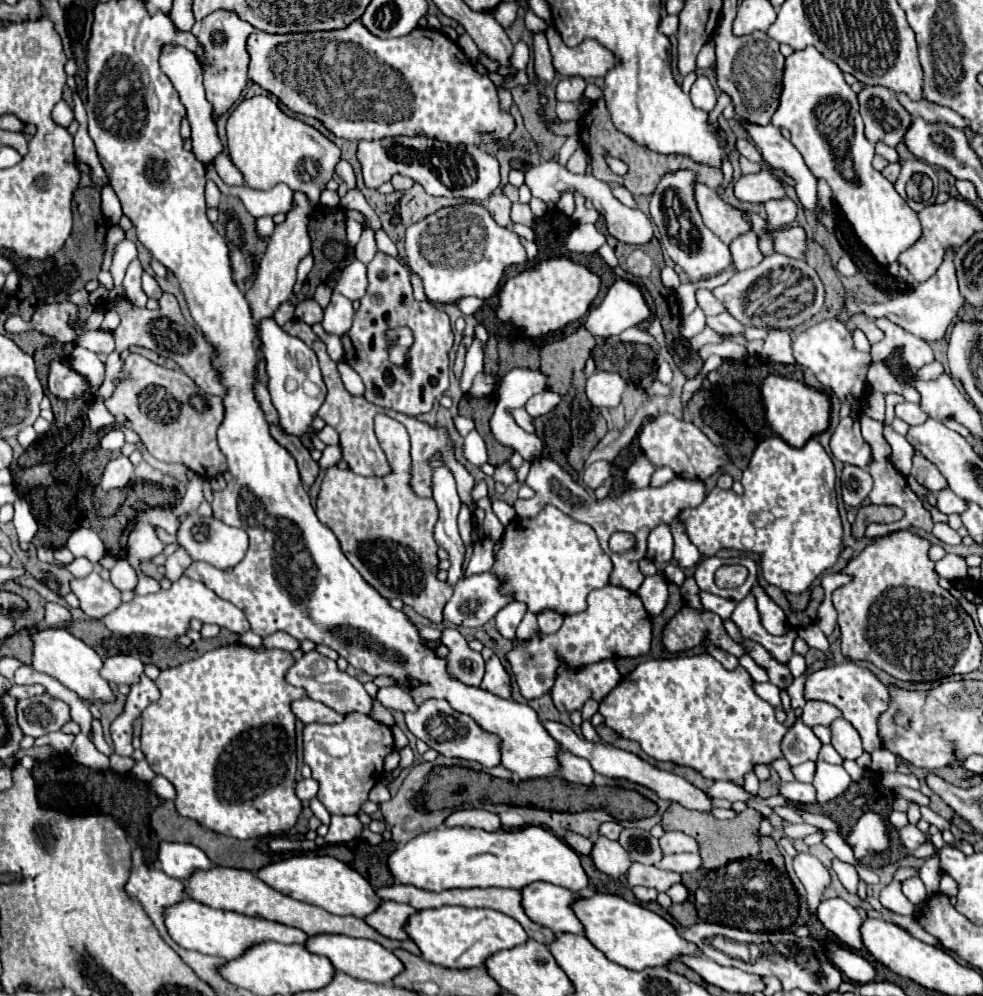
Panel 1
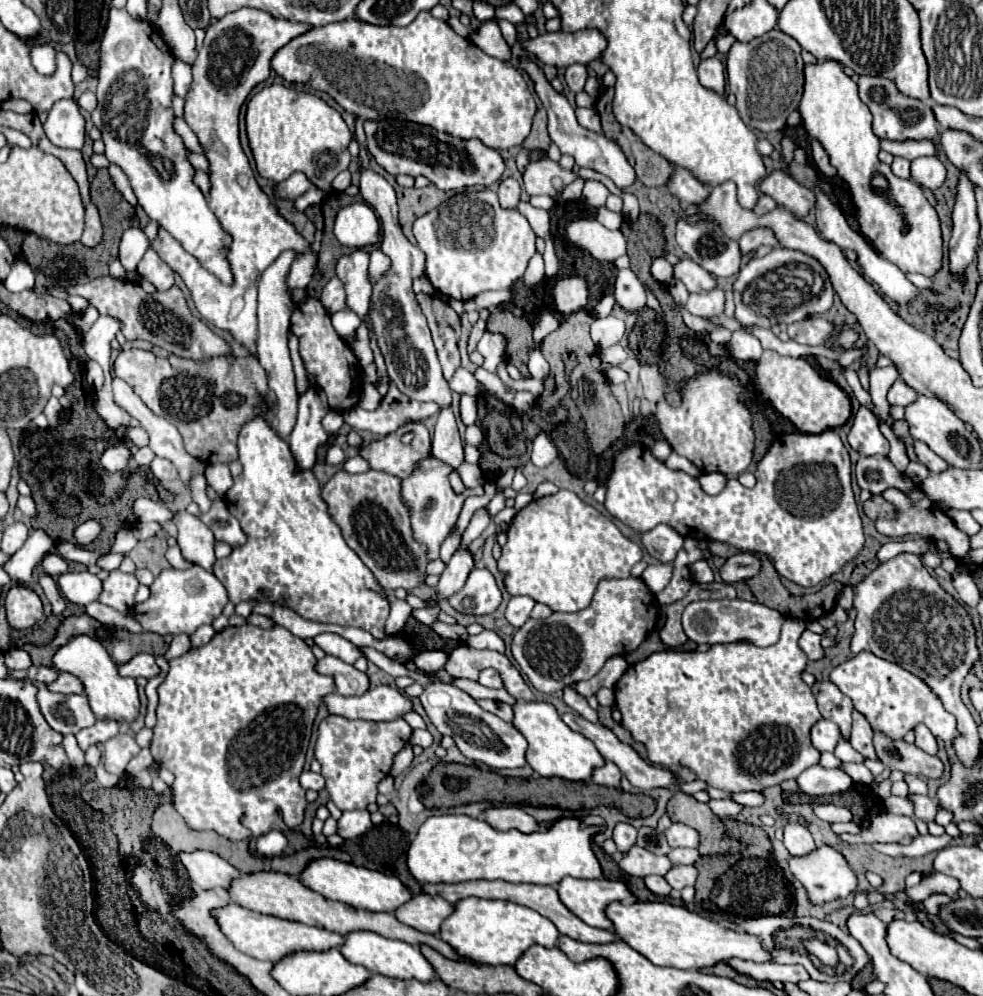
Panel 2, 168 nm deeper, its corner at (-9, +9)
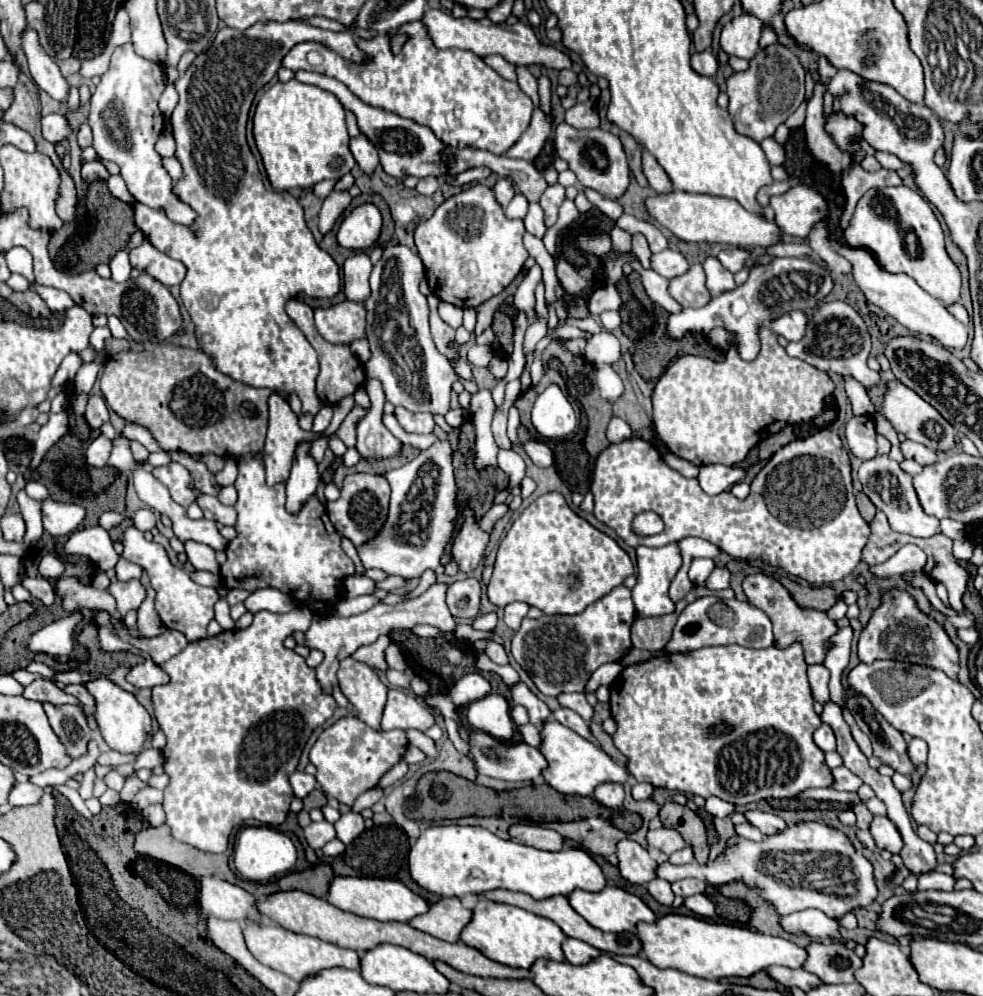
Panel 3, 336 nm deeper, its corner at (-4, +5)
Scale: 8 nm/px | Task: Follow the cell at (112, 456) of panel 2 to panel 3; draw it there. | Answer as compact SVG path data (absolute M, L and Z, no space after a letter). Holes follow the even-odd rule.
M100 435L98 439L94 439L86 451L86 459L92 467L106 467L108 465L108 459L110 459L110 453L112 453L112 441L104 435Z

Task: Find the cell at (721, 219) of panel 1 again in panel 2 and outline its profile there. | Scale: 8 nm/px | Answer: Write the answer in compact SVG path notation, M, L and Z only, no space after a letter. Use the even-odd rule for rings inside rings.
M673 167L673 177L667 183L669 193L675 195L681 205L689 205L689 203L701 203L705 201L705 197L709 195L707 187L703 183L699 183L687 169L683 167Z

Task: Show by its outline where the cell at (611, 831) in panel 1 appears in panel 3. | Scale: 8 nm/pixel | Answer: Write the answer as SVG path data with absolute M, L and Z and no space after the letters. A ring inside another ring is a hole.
M620 839L616 845L618 855L618 869L624 879L636 885L644 885L650 879L654 879L654 867L656 861L652 855L636 841L632 839Z

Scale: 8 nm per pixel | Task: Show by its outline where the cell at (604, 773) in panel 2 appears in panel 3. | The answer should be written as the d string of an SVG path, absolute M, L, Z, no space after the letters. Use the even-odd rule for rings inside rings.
M600 783L594 791L594 799L606 807L620 809L624 801L624 789L620 783Z

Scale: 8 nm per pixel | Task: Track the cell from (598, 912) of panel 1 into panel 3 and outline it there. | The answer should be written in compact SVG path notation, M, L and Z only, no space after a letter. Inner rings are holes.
M668 913L658 917L654 923L636 923L636 937L642 943L642 953L660 969L676 969L688 975L704 979L722 979L722 977L748 977L756 971L764 971L772 965L784 965L790 969L802 967L806 959L804 947L790 943L780 937L762 935L736 925L708 923L698 917L686 917Z

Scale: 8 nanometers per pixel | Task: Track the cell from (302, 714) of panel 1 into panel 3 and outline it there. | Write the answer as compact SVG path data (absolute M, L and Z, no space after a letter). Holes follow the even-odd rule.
M388 689L388 701L382 713L382 729L418 729L426 731L434 725L434 717L430 709L420 701L416 701L404 689Z

